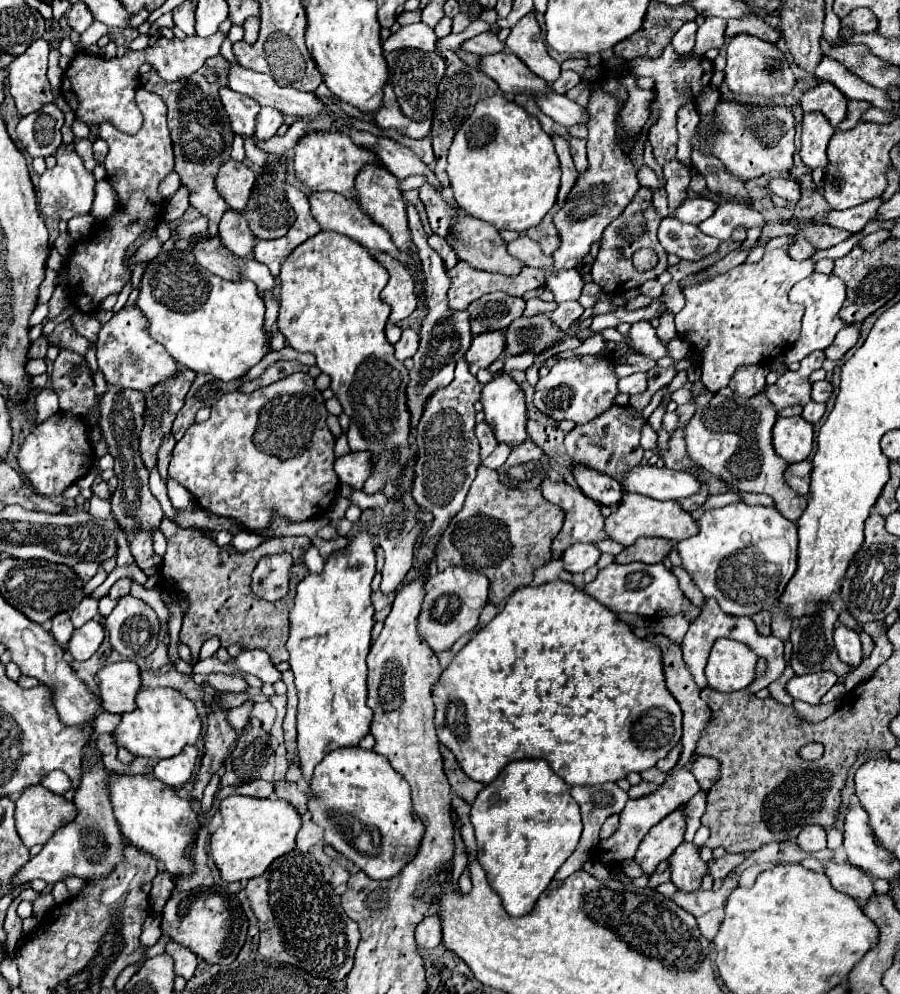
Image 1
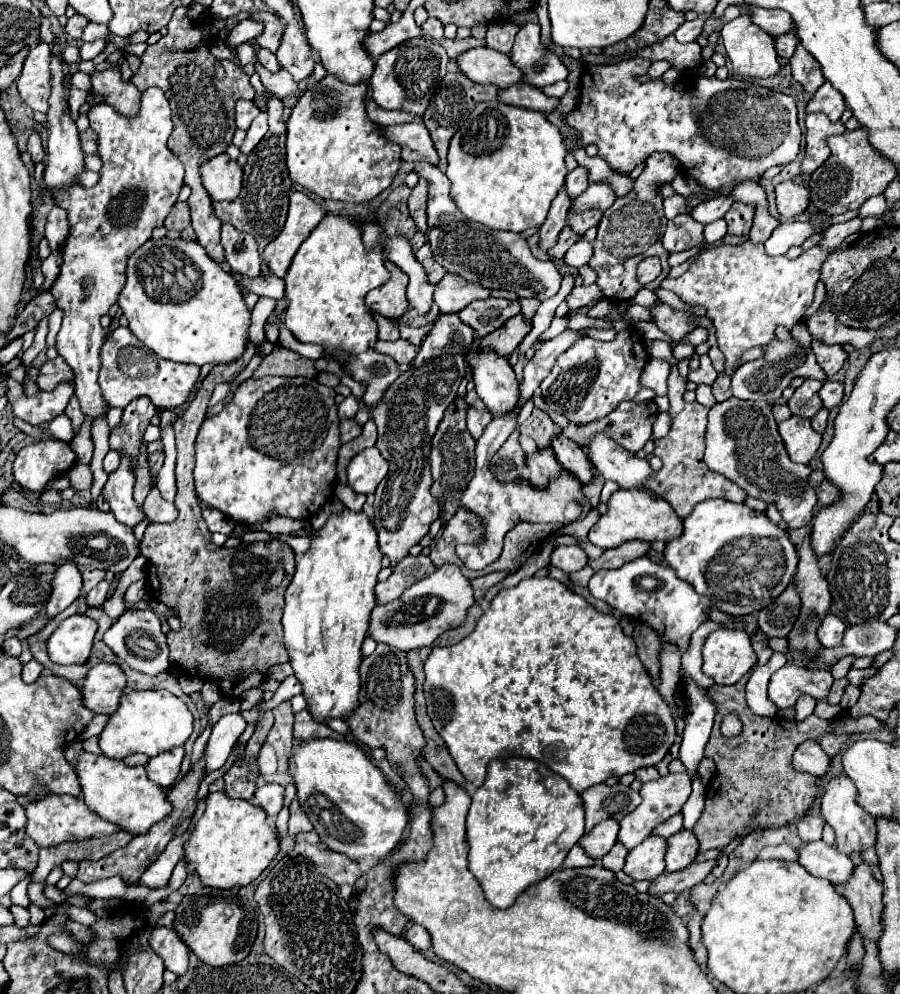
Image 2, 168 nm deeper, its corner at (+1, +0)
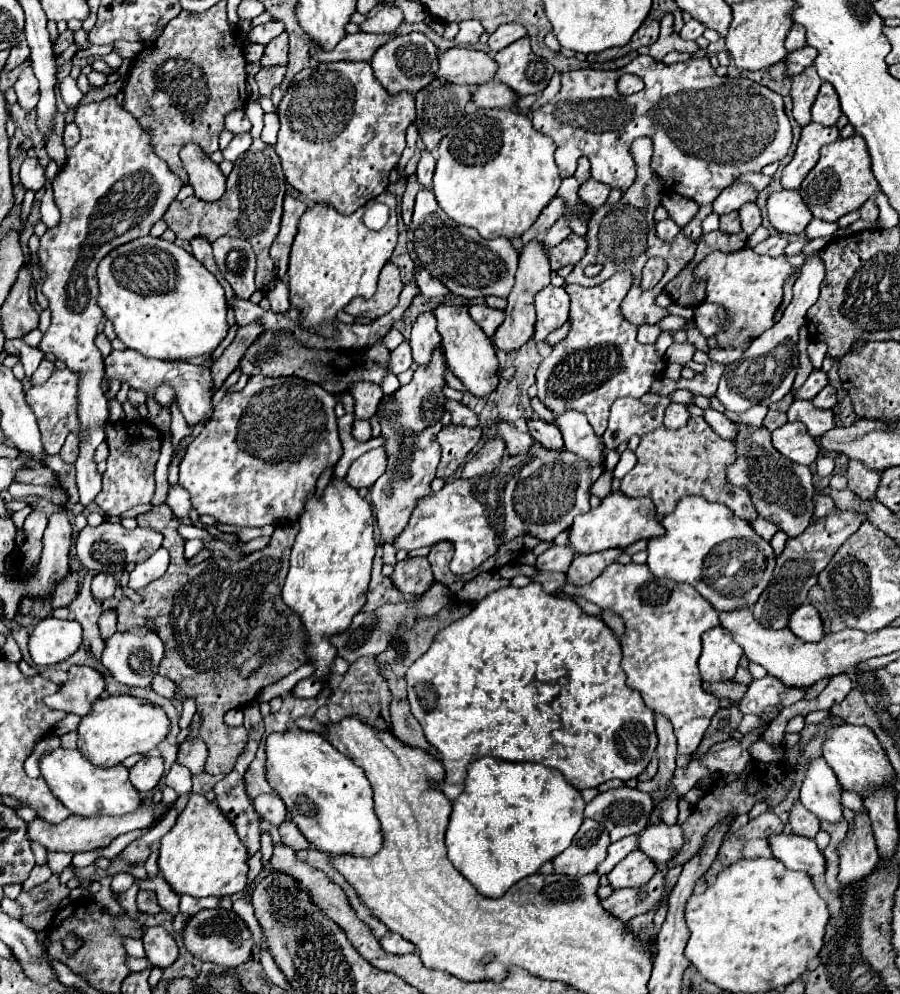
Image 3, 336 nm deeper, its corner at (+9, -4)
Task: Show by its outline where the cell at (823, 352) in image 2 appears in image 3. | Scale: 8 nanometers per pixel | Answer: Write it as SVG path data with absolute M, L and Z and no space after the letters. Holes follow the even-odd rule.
M814 368L812 374L808 376L808 380L804 382L804 386L796 392L796 398L812 400L826 384L828 384L828 374L822 368Z

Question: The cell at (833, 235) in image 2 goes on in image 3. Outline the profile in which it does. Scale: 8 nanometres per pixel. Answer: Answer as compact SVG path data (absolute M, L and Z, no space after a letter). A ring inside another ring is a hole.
M820 254L806 256L804 264L800 266L800 276L794 282L794 298L790 306L784 310L780 322L776 322L772 328L760 334L742 354L740 360L724 368L724 374L716 390L716 398L724 404L726 410L746 412L748 408L758 404L778 402L790 392L798 372L798 330L802 324L806 324L808 308L818 300L822 280L824 280L824 262ZM782 386L786 386L786 390L778 390Z

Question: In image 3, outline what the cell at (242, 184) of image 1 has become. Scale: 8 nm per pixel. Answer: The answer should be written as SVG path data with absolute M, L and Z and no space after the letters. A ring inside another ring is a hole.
M184 146L180 158L184 162L184 170L188 172L190 186L194 188L194 194L200 200L214 202L226 192L226 176L222 174L220 166L212 162L204 150L200 150L200 146Z

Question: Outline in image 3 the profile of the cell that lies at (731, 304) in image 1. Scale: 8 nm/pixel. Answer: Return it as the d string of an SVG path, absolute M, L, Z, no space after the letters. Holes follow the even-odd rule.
M748 246L728 254L720 250L708 254L692 274L698 282L706 282L706 302L714 302L726 310L724 328L716 334L718 348L746 350L756 336L774 326L774 312L782 304L784 282L794 272L796 268L790 266L786 258L760 256Z

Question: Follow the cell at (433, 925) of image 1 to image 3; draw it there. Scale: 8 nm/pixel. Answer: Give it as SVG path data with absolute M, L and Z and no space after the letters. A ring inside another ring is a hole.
M394 932L386 934L384 938L380 938L380 944L390 954L410 954L410 952L416 950L412 942L408 942L406 938L402 938L400 934L394 934Z

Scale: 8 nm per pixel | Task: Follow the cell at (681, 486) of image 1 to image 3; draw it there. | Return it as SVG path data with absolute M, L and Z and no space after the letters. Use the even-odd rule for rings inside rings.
M568 410L568 414L558 416L554 422L562 436L566 438L564 448L570 450L572 454L580 456L588 464L604 464L604 448L602 448L602 438L594 434L592 426L580 412Z

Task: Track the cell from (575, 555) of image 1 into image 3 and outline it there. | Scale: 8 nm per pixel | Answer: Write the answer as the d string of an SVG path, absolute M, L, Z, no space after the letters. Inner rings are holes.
M552 546L550 550L546 550L544 554L538 556L536 568L542 572L568 572L568 566L574 558L574 550L572 548L564 548L564 546Z

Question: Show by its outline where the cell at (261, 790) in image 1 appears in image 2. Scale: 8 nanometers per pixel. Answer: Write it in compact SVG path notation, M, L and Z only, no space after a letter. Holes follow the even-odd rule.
M266 784L264 788L256 790L252 804L260 806L270 816L270 820L274 820L284 806L284 788L280 784Z

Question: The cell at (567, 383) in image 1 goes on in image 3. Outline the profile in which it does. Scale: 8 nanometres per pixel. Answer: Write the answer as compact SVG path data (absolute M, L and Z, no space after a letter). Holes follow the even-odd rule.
M616 272L602 286L594 288L568 284L572 330L554 346L552 354L542 360L536 372L540 402L558 416L566 410L586 414L598 436L606 430L612 402L620 396L644 396L666 368L666 362L656 356L656 348L640 344L636 340L636 326L620 314L620 302L630 290L630 284L630 272Z

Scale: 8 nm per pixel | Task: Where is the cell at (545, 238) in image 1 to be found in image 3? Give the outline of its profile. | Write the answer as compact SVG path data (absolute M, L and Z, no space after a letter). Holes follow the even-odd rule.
M570 234L566 240L562 240L560 244L548 250L552 270L560 270L566 264L576 264L584 256L584 248L586 248L584 238Z

